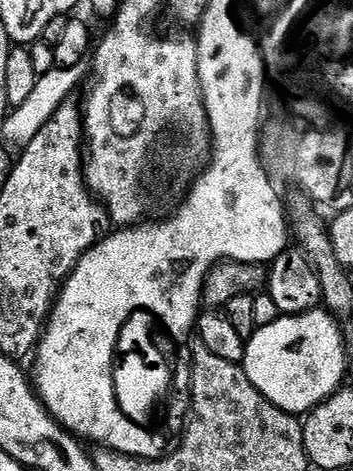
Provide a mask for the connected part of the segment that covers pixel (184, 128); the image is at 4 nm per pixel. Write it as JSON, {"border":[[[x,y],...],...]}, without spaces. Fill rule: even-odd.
{"border":[[[138,17],[109,18],[110,26],[102,38],[97,38],[92,49],[92,76],[89,78],[90,90],[86,93],[86,106],[81,106],[82,132],[84,134],[84,180],[86,188],[90,190],[105,209],[106,216],[118,227],[136,225],[147,219],[158,219],[169,214],[177,202],[186,195],[186,190],[194,182],[195,177],[202,172],[210,156],[210,124],[206,122],[204,99],[200,91],[200,79],[196,69],[195,38],[190,37],[161,37],[157,32],[151,36],[142,33],[142,25],[138,25]]]}

